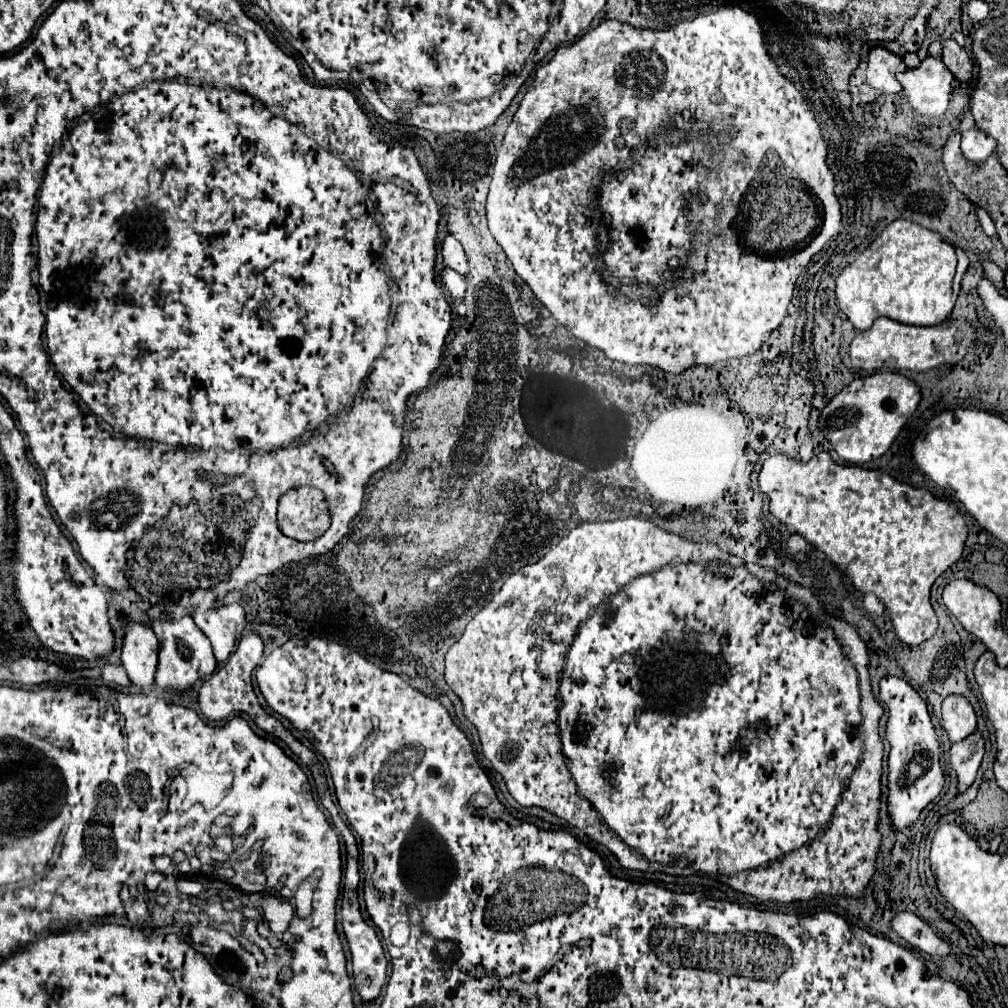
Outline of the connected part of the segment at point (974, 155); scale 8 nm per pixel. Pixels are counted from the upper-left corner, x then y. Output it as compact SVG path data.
M971 128L961 134L961 150L967 160L979 164L995 152L995 140L989 134L983 134L979 128Z

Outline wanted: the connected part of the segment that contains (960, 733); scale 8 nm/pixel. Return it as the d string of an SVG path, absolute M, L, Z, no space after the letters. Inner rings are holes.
M949 694L943 700L943 728L951 742L959 742L977 728L977 716L971 702L961 694Z

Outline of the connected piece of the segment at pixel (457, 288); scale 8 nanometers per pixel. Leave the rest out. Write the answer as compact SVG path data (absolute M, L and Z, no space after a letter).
M445 268L441 280L443 280L443 284L447 286L447 290L451 292L451 298L453 298L453 302L455 302L457 314L459 314L459 316L465 316L465 306L463 306L463 296L465 296L465 288L467 288L465 278L459 276L459 274L455 274L455 270Z

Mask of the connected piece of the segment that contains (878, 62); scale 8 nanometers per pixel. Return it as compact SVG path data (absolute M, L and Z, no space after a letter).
M875 46L869 50L869 66L867 66L867 82L877 88L885 90L885 94L901 92L901 86L895 78L897 72L905 72L907 66L901 56L889 52L887 48Z

